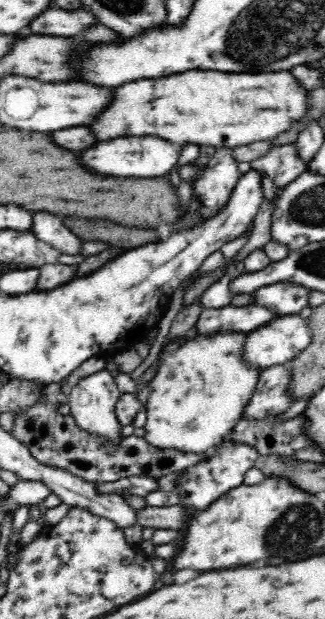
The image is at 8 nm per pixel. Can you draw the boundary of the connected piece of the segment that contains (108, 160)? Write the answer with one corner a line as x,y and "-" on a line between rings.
117,137
113,141
103,141
93,149
81,153
85,167
101,175
115,177
159,177
169,173
179,163
181,147
161,137

